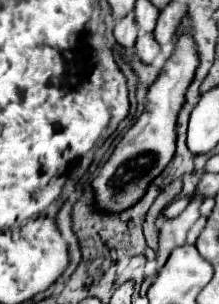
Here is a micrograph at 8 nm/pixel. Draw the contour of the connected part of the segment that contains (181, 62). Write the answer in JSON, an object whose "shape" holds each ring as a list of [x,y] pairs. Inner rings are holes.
{"shape":[[[188,32],[176,36],[174,46],[174,54],[166,60],[160,72],[160,80],[156,80],[148,90],[148,106],[144,114],[124,134],[110,160],[100,168],[100,176],[92,182],[96,202],[100,202],[104,210],[126,210],[128,206],[134,206],[134,202],[144,196],[148,182],[152,182],[152,178],[156,178],[172,160],[176,148],[176,114],[184,104],[184,90],[190,86],[192,74],[196,70],[196,46],[192,46],[192,38],[188,38]]]}

